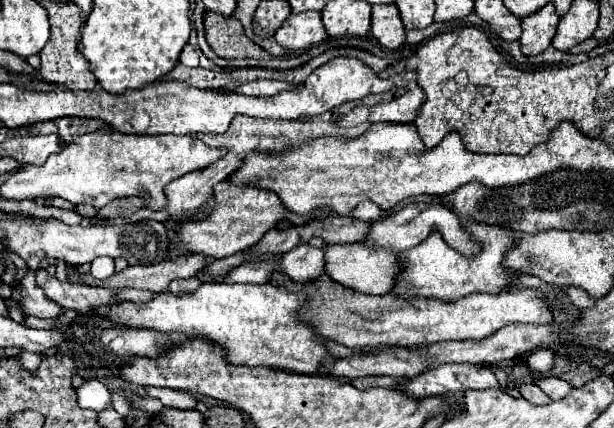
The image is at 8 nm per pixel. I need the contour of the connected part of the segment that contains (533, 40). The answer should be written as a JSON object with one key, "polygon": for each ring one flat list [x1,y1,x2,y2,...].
{"polygon":[[546,4,540,12,534,12,522,20,520,48,526,56,540,54,550,46,560,20,560,16,554,12,556,8,552,4]]}

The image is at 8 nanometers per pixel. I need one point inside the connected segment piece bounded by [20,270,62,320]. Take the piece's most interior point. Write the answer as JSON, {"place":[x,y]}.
{"place":[34,302]}

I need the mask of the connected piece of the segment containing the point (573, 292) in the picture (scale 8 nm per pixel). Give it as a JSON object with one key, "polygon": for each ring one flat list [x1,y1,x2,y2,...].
{"polygon":[[566,286,566,288,560,288,560,292,570,300,572,306,576,306,578,310,588,310,596,304,596,298,588,296,588,292,584,292,582,288,578,286]]}

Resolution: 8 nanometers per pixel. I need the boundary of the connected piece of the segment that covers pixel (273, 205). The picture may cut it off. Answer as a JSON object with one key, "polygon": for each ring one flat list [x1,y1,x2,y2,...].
{"polygon":[[230,178,214,186,214,196,216,210,198,222,184,222,182,230,178,232,178,244,170,244,168,258,174,258,184,252,198,252,208,256,210,260,232,256,254,246,268,230,276,226,276,222,284,220,290,212,276,192,264,190,256,184,238,184]]}

